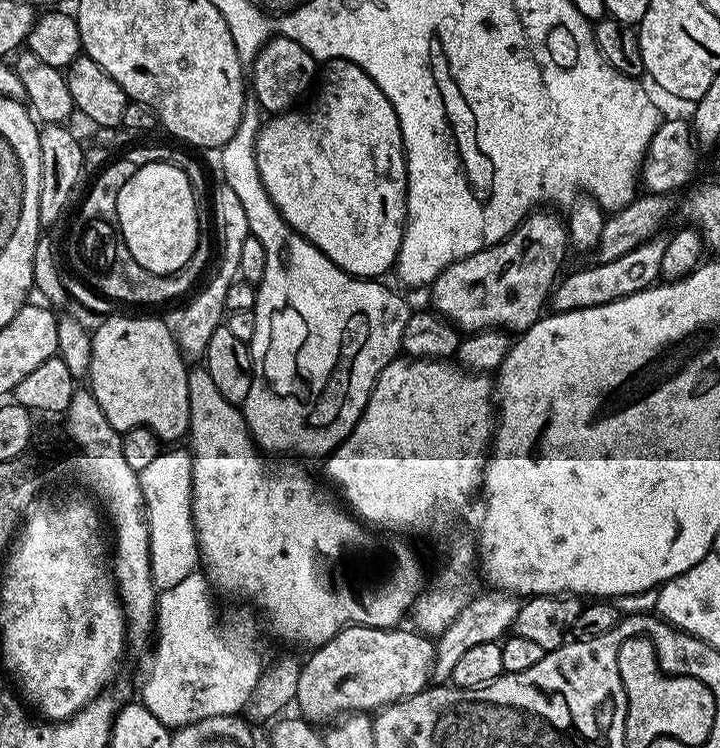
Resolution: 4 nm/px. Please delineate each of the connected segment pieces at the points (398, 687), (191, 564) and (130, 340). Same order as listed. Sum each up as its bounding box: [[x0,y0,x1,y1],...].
[[294,622,436,726],[138,450,200,592],[86,315,190,442]]

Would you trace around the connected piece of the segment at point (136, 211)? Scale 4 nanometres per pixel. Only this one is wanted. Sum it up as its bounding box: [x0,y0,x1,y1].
[116,162,202,276]

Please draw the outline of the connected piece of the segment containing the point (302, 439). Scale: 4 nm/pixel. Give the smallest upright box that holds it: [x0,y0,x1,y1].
[218,107,408,458]

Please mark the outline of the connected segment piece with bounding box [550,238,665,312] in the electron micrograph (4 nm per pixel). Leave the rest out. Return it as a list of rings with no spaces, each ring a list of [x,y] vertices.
[[[653,238],[646,244],[640,244],[630,254],[622,254],[622,258],[614,258],[605,264],[593,263],[593,268],[580,268],[569,276],[563,275],[553,287],[550,297],[552,312],[569,312],[582,310],[590,306],[602,306],[606,302],[614,302],[618,298],[626,298],[630,294],[651,288],[661,279],[660,267],[665,241]]]

